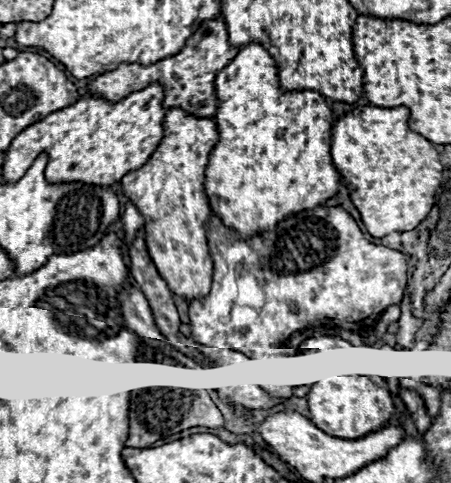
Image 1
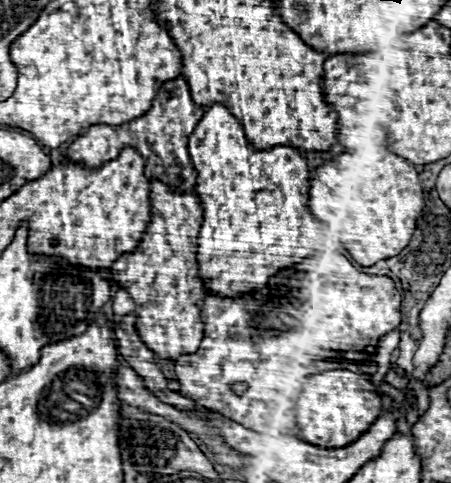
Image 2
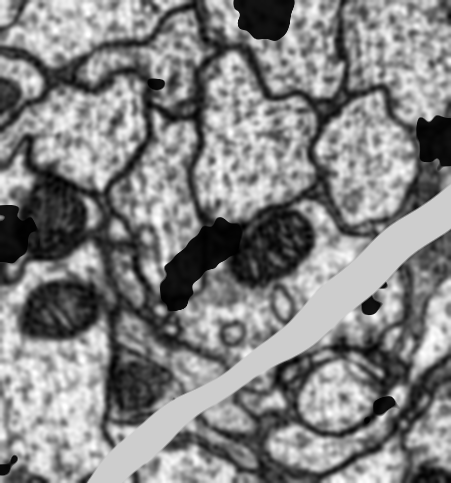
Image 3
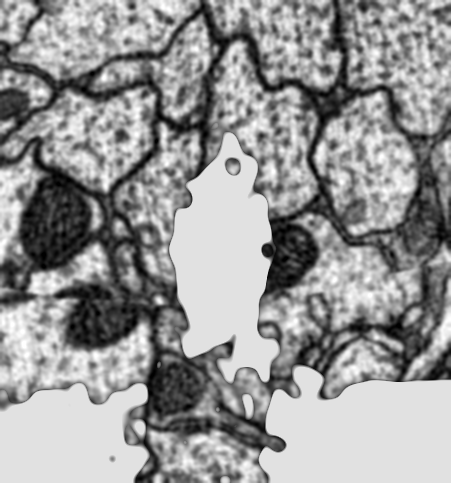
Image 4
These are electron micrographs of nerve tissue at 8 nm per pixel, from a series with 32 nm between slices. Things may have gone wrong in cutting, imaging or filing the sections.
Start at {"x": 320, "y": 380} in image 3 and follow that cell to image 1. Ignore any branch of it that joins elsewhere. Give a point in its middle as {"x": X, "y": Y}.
{"x": 351, "y": 399}

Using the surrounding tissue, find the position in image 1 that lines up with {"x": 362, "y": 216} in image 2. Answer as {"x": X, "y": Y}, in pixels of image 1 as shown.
{"x": 383, "y": 186}

